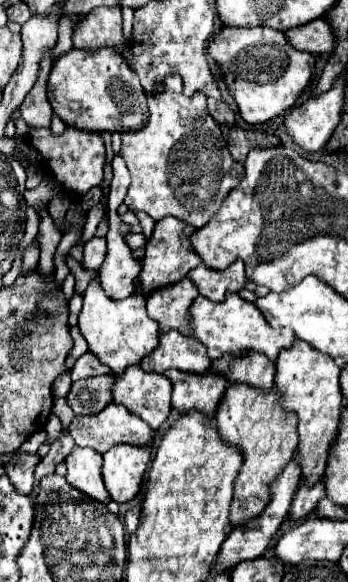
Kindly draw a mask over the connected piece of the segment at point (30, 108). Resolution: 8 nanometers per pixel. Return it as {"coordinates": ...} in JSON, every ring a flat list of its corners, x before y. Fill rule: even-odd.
{"coordinates":[[51,52,47,54,47,58,41,64,41,72,39,78,35,82,35,86,31,88,31,92,25,96,19,112,21,118,29,124,29,126,51,126,51,114,53,108,49,106,49,100,45,96,45,88,47,88,47,76,51,70]]}

